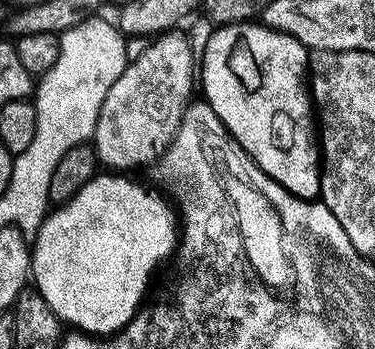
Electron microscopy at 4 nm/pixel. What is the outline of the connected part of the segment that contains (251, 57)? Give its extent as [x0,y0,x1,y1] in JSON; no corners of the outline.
[202,21,322,201]

